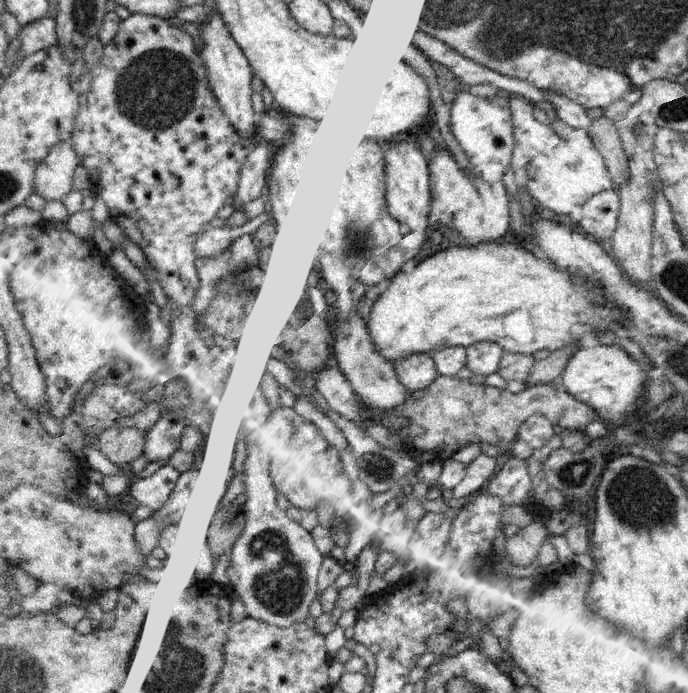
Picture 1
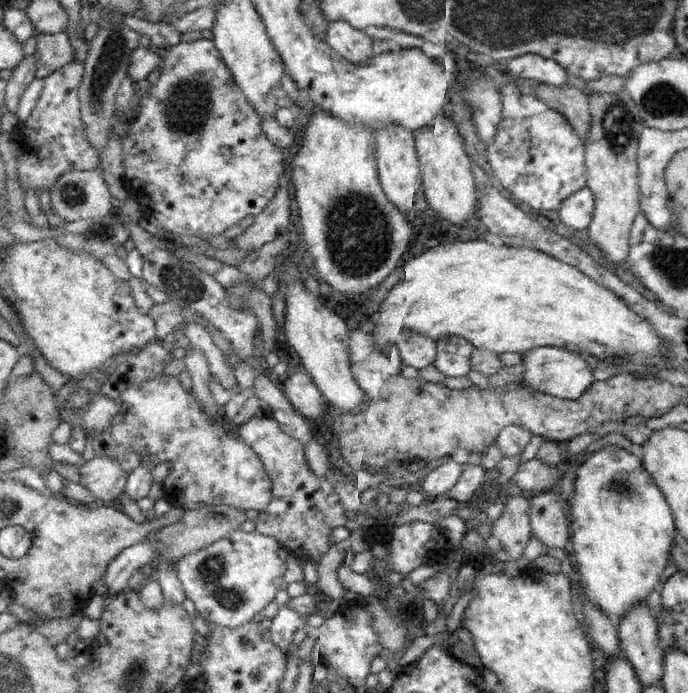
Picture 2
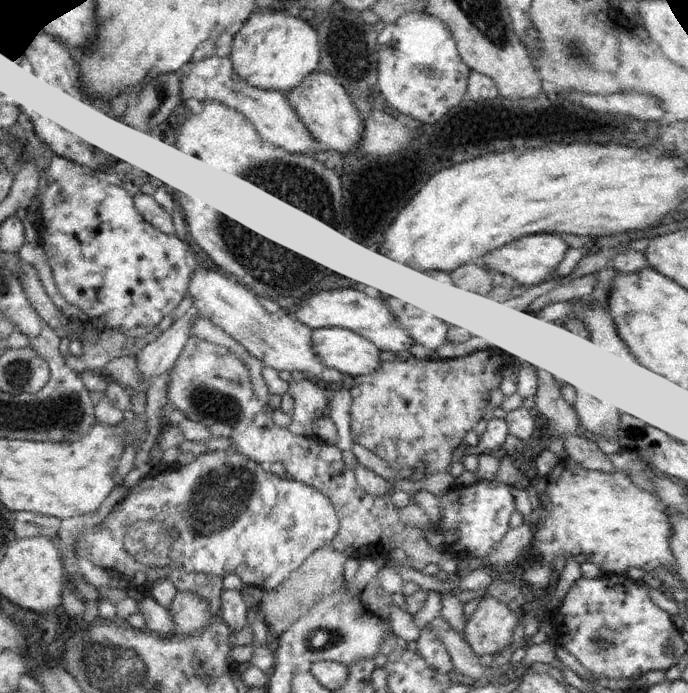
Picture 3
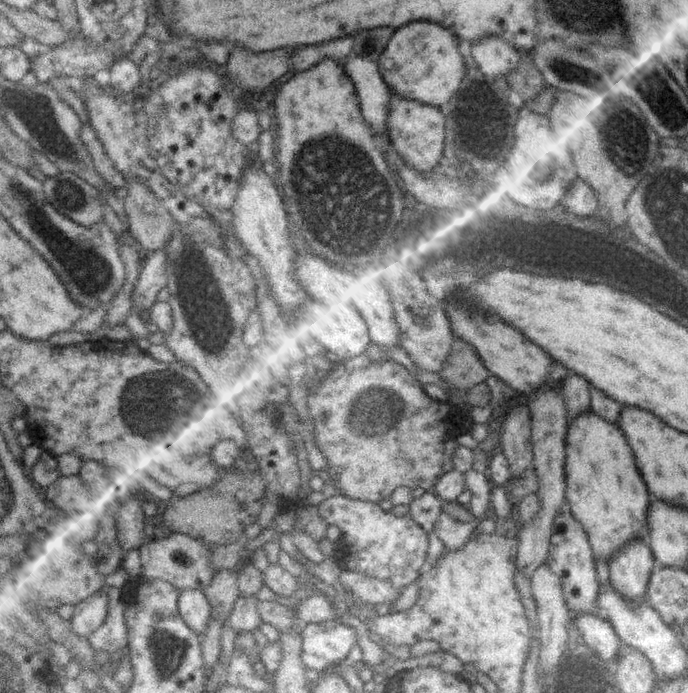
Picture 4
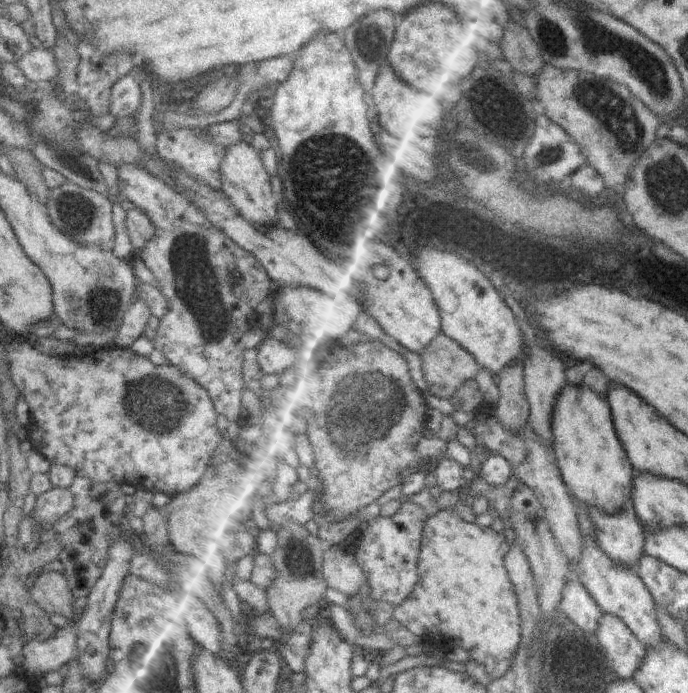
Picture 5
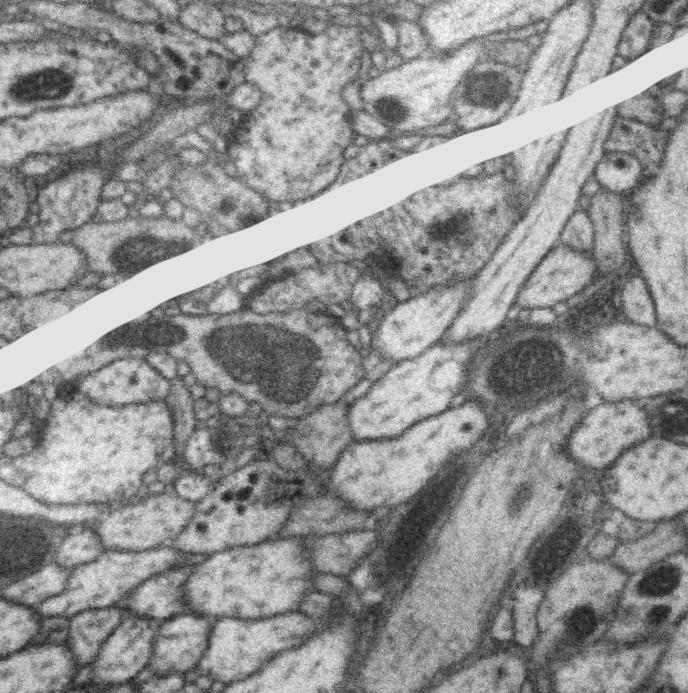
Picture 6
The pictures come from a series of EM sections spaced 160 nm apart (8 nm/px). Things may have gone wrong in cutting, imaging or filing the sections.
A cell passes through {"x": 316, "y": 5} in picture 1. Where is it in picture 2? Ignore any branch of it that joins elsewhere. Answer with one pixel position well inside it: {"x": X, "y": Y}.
{"x": 353, "y": 45}

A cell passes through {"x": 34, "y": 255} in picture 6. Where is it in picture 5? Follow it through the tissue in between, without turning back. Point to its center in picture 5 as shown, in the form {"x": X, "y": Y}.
{"x": 329, "y": 689}

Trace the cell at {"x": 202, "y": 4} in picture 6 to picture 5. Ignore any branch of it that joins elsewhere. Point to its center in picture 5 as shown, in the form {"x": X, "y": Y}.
{"x": 53, "y": 506}

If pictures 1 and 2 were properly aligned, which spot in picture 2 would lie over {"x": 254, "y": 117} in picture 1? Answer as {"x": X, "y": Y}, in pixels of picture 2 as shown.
{"x": 287, "y": 131}

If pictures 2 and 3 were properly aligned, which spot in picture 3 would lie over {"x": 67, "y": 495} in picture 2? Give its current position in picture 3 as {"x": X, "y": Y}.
{"x": 175, "y": 630}

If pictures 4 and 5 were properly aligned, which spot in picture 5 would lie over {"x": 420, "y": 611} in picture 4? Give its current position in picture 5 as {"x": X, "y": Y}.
{"x": 420, "y": 607}

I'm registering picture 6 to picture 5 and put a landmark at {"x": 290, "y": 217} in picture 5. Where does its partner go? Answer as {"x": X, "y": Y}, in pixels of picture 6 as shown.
{"x": 494, "y": 327}

